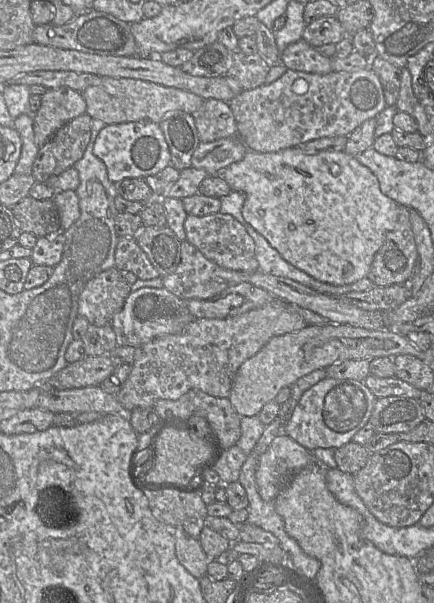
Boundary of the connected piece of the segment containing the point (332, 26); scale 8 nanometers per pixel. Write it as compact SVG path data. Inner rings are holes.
M336 16L322 17L310 24L306 25L302 39L314 48L318 48L325 44L337 44L344 39L350 39L352 42L352 35L341 25Z

